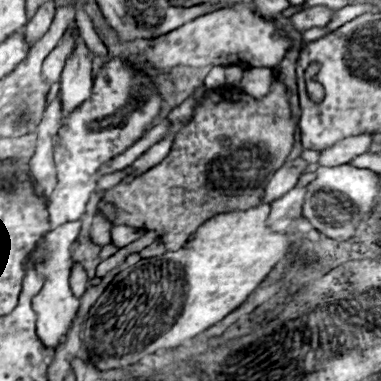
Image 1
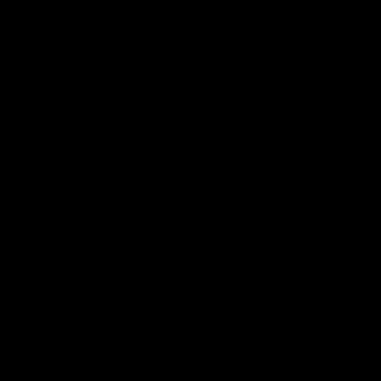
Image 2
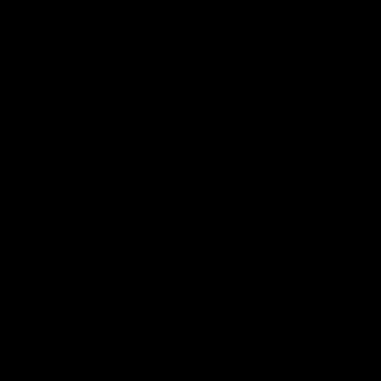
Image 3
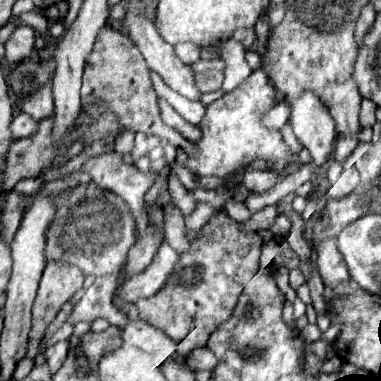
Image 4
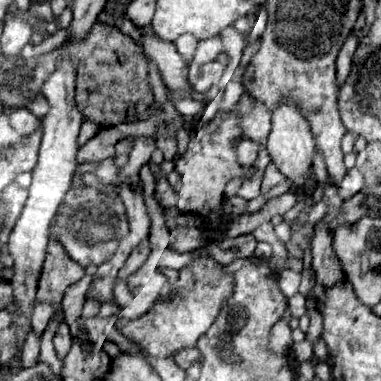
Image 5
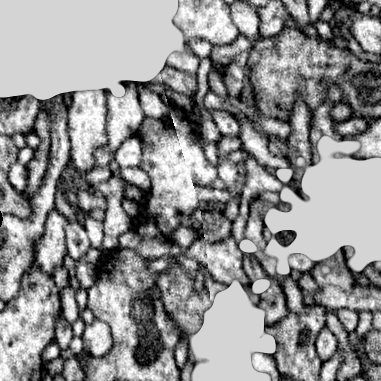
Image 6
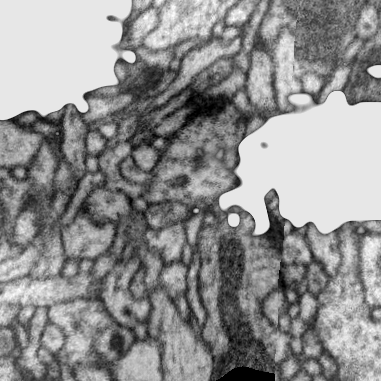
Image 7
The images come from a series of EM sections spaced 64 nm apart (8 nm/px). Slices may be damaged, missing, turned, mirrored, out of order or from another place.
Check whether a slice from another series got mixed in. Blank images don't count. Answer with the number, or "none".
1

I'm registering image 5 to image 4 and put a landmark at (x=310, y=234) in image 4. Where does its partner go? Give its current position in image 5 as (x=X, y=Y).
(x=308, y=236)

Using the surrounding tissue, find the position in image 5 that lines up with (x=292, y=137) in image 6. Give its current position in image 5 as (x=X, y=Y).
(x=95, y=133)

